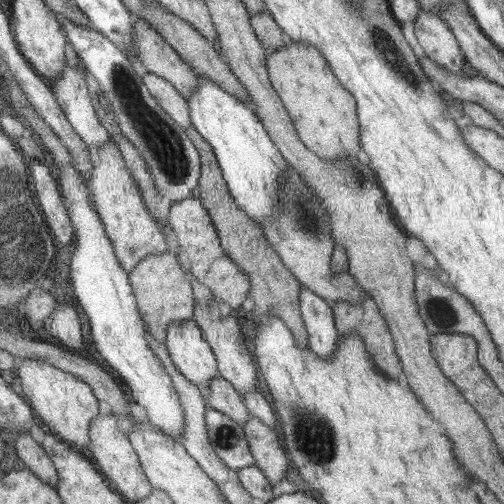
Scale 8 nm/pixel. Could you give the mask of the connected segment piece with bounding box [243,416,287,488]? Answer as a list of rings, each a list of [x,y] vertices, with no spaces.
[[[251,416],[249,422],[245,422],[243,430],[249,452],[253,454],[255,460],[253,466],[257,466],[275,488],[287,470],[287,456],[283,452],[283,446],[279,444],[275,428],[269,428],[259,418]]]

